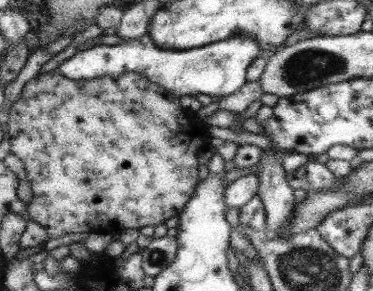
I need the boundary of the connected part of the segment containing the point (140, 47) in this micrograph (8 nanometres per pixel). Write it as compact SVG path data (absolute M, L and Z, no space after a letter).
M145 33L139 38L121 39L119 43L112 45L93 45L92 47L77 51L71 57L65 59L58 65L56 71L67 78L67 80L91 80L100 76L115 77L128 72L139 73L144 76L149 82L158 84L166 91L172 92L174 95L185 96L194 94L205 94L217 100L227 96L236 90L239 90L245 84L245 69L249 62L257 55L262 54L256 40L248 38L248 36L232 36L227 40L218 40L211 45L205 45L199 48L190 48L187 50L164 49L159 48L151 37Z

